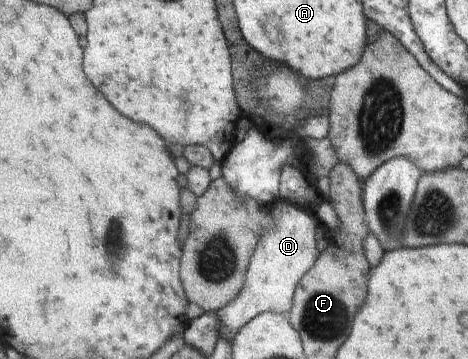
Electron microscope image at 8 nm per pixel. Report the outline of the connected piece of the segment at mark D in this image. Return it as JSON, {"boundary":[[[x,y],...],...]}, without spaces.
{"boundary":[[[283,198],[277,199],[271,208],[276,222],[269,232],[262,234],[253,253],[244,287],[234,301],[216,312],[221,321],[220,336],[231,342],[241,328],[260,314],[279,313],[287,316],[301,279],[320,258],[317,227],[323,226],[316,214]]]}

